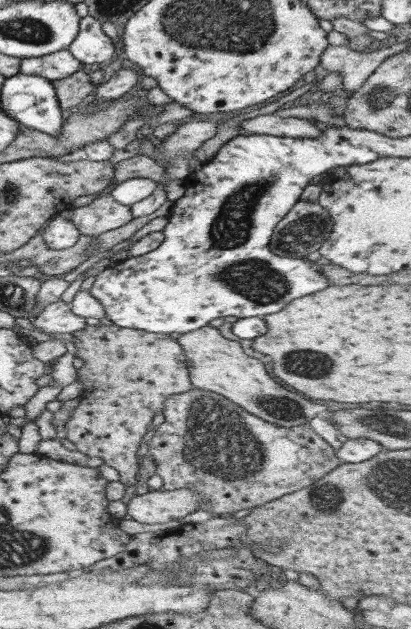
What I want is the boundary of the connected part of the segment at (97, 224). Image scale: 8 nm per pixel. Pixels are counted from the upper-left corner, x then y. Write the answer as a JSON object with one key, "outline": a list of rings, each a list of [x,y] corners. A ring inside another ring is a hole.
{"outline":[[[104,191],[77,202],[70,212],[70,220],[81,235],[97,236],[127,224],[132,219],[129,208]]]}

